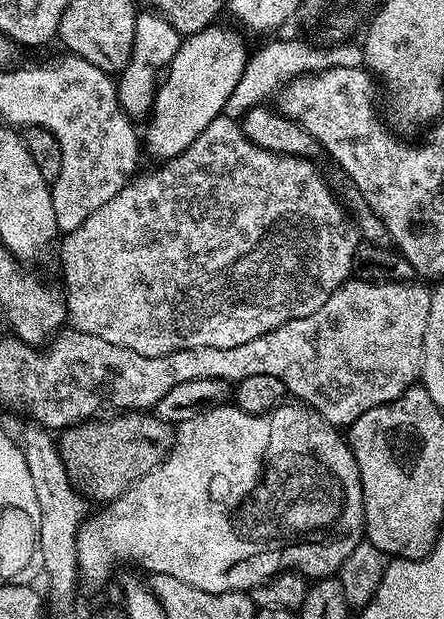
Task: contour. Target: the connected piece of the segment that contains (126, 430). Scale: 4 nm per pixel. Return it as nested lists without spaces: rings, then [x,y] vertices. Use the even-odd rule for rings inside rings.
[[[123,411],[115,416],[100,422],[69,425],[58,438],[59,452],[72,482],[101,502],[116,499],[142,475],[153,470],[163,461],[172,443],[169,427],[153,413]]]

